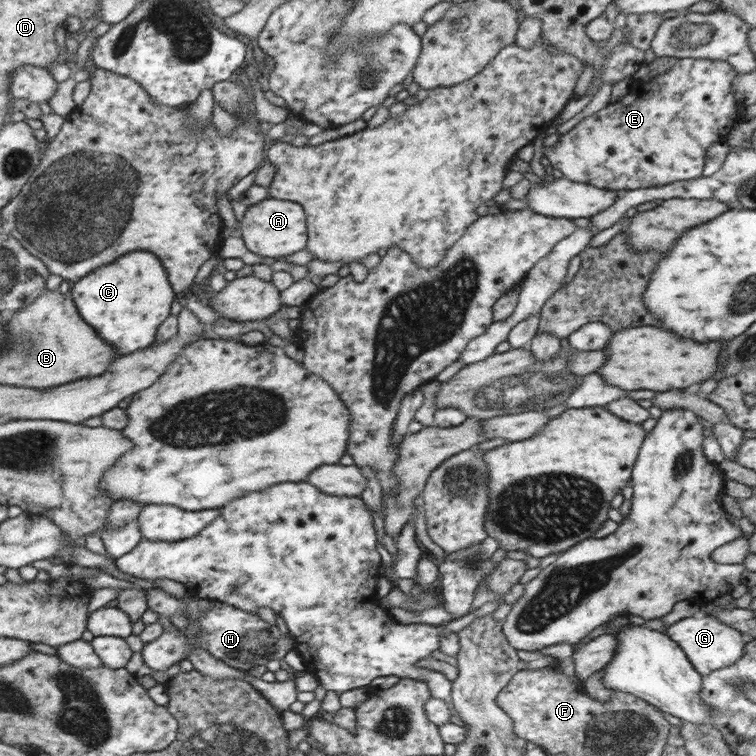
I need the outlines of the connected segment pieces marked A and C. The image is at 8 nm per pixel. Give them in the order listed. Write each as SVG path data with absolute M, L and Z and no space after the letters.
M267 197L245 209L239 234L249 252L264 257L266 262L277 260L277 256L289 256L308 242L308 236L305 236L305 215L299 203Z
M153 252L127 254L121 262L113 262L113 266L105 266L105 270L97 269L72 288L72 298L81 316L99 330L98 334L114 346L119 356L149 347L159 326L171 314L171 304L178 294L163 264Z

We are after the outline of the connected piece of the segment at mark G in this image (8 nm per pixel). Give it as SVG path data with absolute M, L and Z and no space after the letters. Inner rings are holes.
M705 614L683 618L668 626L665 634L681 646L688 661L692 663L692 667L701 676L735 664L743 656L744 645L746 644L743 634L738 630L721 624L717 618Z

